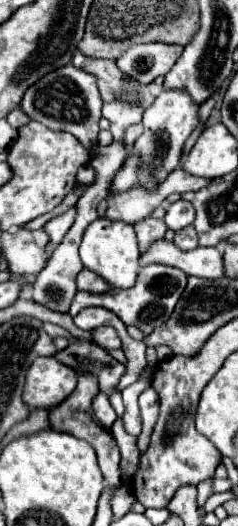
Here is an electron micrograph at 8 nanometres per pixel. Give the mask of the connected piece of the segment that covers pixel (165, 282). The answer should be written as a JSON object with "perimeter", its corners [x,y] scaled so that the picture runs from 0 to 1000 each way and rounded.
{"perimeter":[[[630,502],[630,506],[605,506],[588,513],[588,521],[571,529],[571,540],[555,548],[538,548],[538,551],[454,551],[437,559],[319,555],[311,574],[303,574],[286,597],[319,601],[345,586],[429,582],[429,586],[479,593],[529,620],[563,616],[605,635],[630,635],[647,624],[681,620],[714,605],[748,567],[765,563],[773,548],[782,548],[782,532],[790,532],[790,525],[765,513],[748,513],[748,510],[714,510],[714,506],[681,506],[681,502]]]}

